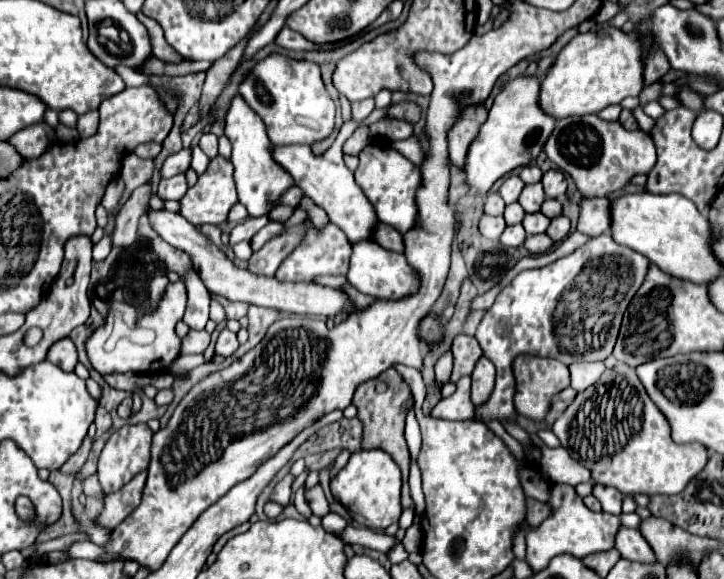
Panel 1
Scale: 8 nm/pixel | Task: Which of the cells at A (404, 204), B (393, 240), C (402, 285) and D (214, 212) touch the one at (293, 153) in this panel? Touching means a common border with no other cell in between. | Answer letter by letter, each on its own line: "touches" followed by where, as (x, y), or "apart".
A: touches (365, 196)
B: touches (372, 230)
C: touches (361, 240)
D: apart

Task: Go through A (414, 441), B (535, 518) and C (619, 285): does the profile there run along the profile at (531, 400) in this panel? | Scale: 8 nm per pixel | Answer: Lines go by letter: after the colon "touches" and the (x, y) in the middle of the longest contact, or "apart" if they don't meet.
A: apart
B: apart
C: touches (513, 374)

